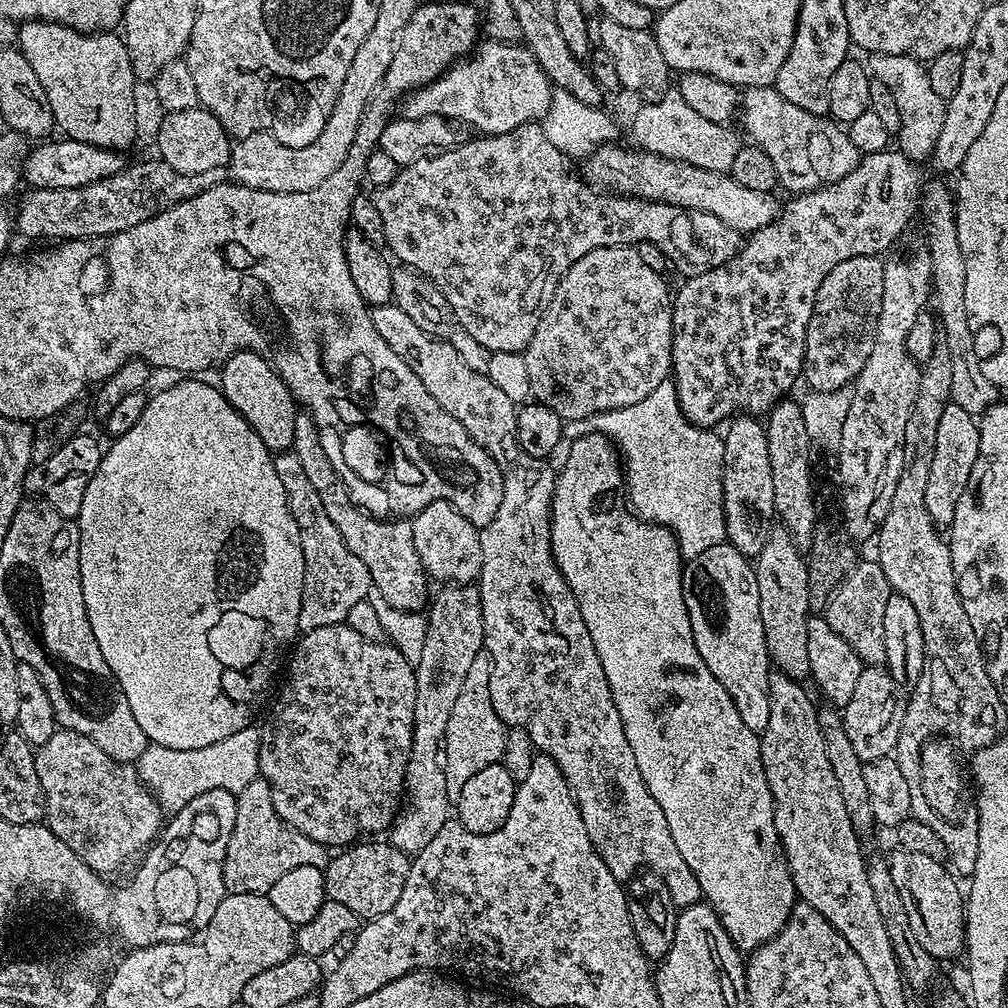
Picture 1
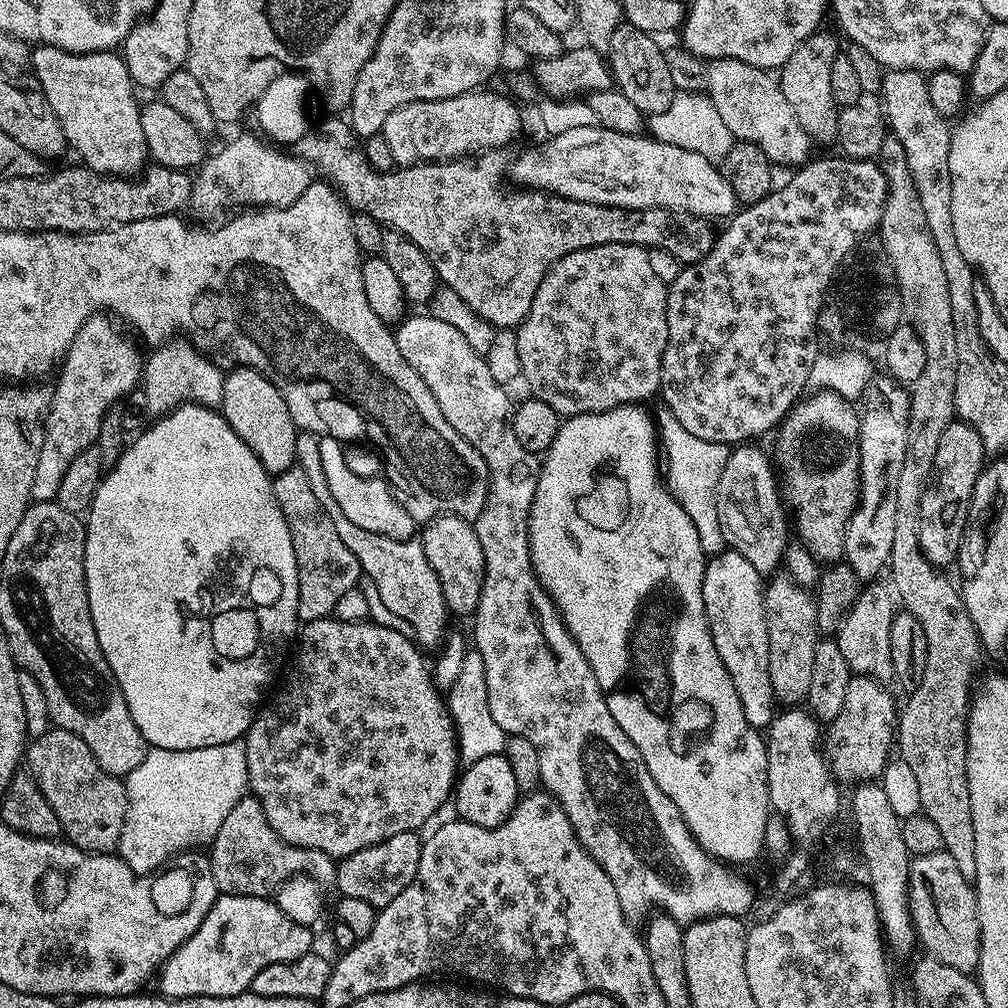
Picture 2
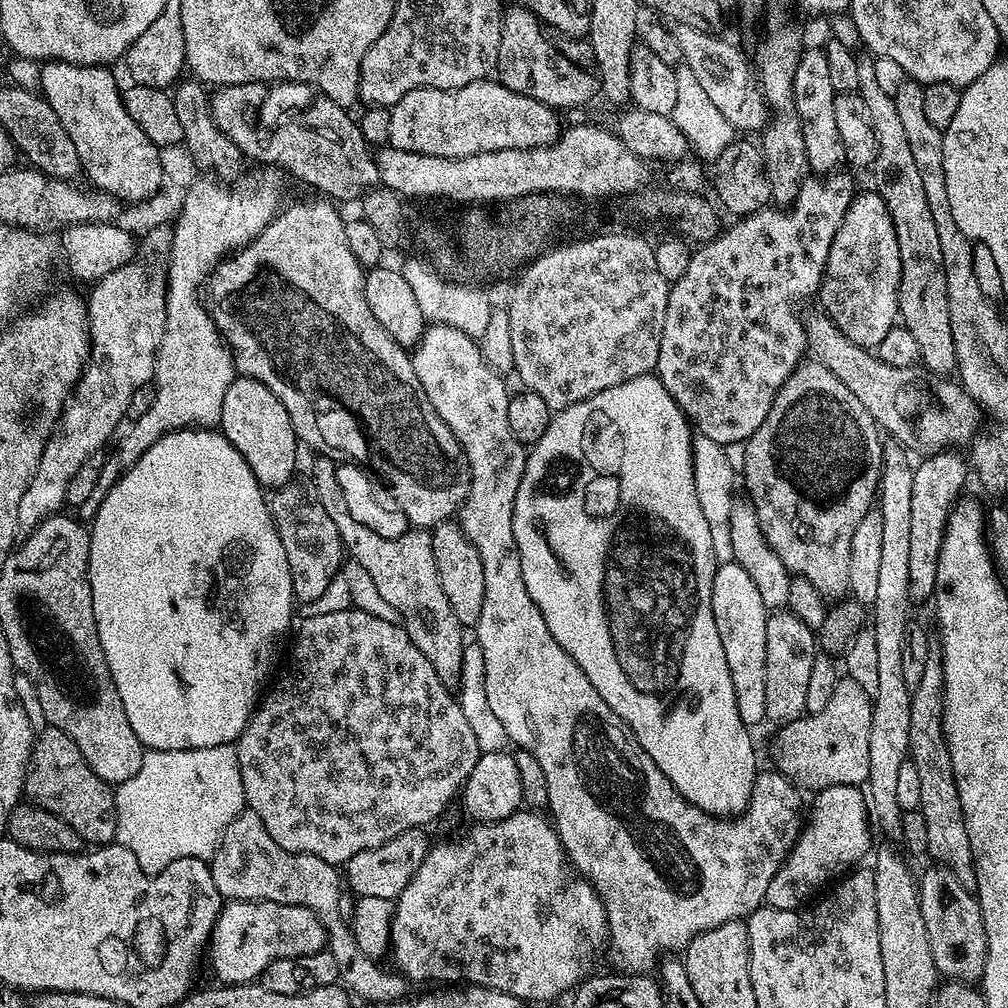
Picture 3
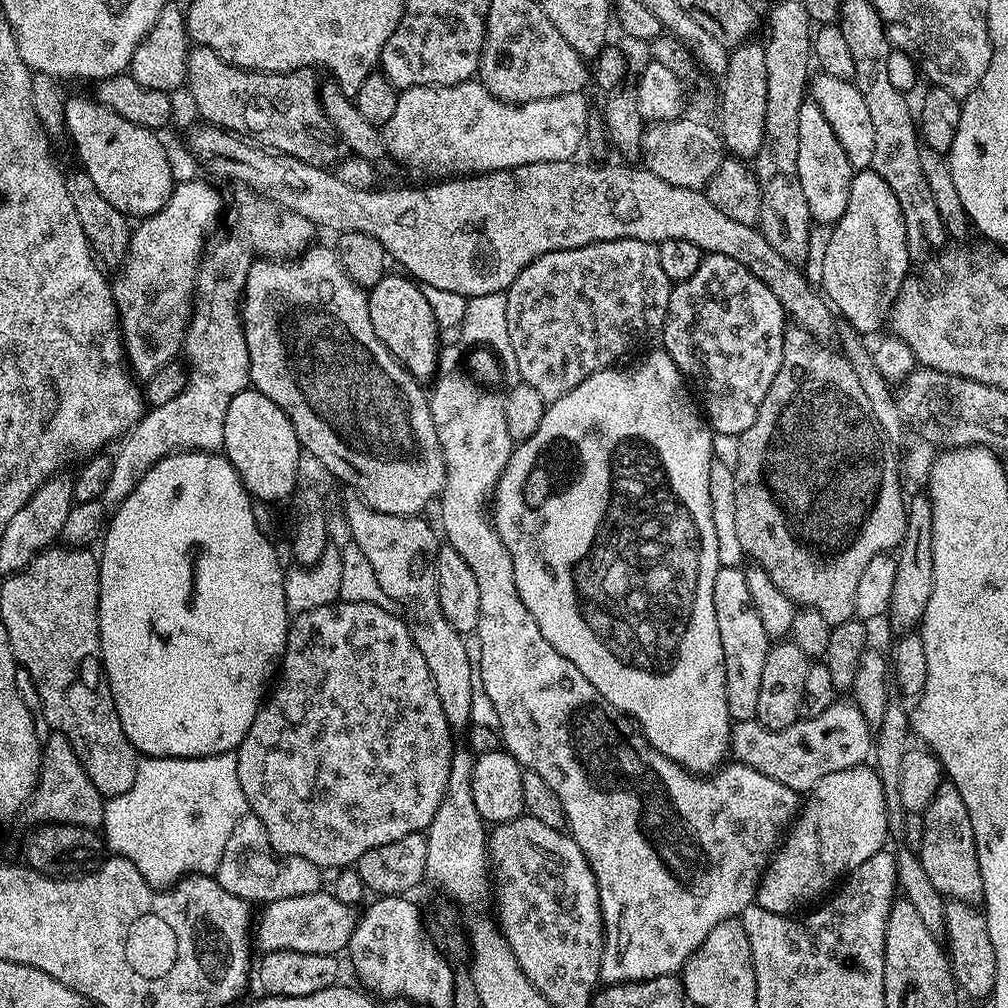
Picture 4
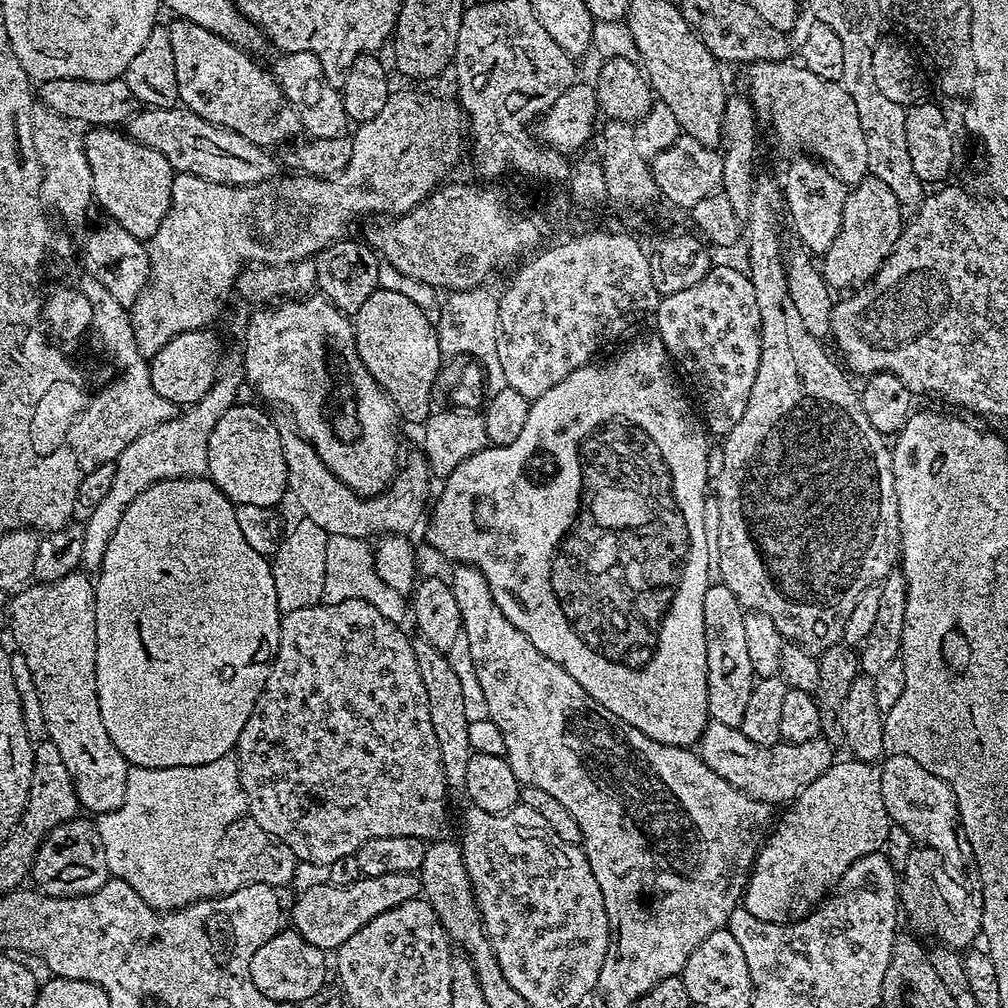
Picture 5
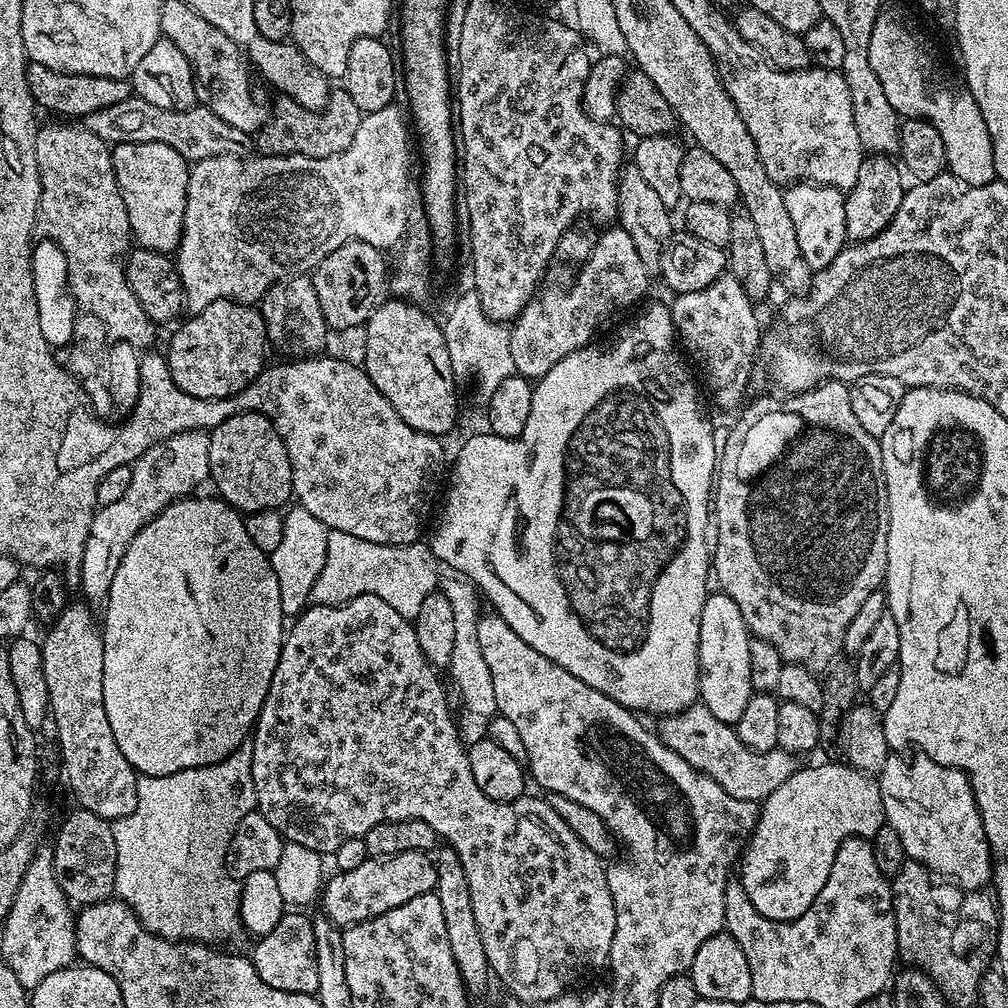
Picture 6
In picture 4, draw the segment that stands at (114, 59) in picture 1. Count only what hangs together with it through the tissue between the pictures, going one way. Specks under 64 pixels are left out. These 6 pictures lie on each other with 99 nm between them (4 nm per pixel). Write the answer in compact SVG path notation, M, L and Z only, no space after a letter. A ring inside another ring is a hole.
M91 95L71 96L64 102L66 136L76 147L79 167L98 186L98 194L129 218L152 216L172 197L174 181L166 150L155 131L128 122Z

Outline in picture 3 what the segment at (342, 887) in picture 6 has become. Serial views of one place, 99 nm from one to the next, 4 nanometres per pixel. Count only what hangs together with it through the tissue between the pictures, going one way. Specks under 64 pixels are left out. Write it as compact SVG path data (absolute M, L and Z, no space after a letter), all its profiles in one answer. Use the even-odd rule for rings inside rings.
M234 900L225 903L220 909L211 941L206 949L206 960L212 963L212 972L221 985L246 984L263 977L270 962L282 958L298 958L302 954L323 952L326 948L324 920L306 906L279 904L269 900Z

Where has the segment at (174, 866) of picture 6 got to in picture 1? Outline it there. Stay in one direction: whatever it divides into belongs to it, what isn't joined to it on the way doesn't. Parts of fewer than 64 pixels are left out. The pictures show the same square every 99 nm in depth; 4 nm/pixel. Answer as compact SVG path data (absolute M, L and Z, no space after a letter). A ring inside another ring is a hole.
M253 726L238 730L238 734L230 734L230 738L214 742L214 746L202 746L202 750L170 750L149 743L135 765L144 785L156 793L160 807L165 810L186 806L190 798L206 790L221 788L237 793L260 776L260 729Z

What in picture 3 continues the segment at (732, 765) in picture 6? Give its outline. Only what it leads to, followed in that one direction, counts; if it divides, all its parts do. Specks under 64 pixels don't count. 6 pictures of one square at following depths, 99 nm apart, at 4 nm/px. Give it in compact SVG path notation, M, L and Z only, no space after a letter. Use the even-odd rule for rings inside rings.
M847 678L837 679L834 694L822 710L805 714L800 719L783 725L772 748L775 771L801 789L821 790L832 784L863 785L870 774L870 728L873 697L858 682Z

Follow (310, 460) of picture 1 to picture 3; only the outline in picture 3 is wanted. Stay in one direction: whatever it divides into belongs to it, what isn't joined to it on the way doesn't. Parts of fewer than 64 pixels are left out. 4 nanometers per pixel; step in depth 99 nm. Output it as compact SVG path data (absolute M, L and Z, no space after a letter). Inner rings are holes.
M324 454L315 458L317 460L312 464L311 483L326 514L330 514L330 522L338 526L345 553L370 574L384 601L390 602L391 606L398 610L401 625L406 630L410 642L414 642L414 646L418 646L418 650L426 654L426 662L434 666L434 674L438 674L438 678L449 690L455 689L462 674L465 629L458 622L454 610L450 610L450 602L442 591L442 582L438 582L438 566L434 566L431 531L409 530L398 538L382 538L382 535L356 522L350 516L349 507L340 493L336 477L337 465L331 464L328 461L331 459Z

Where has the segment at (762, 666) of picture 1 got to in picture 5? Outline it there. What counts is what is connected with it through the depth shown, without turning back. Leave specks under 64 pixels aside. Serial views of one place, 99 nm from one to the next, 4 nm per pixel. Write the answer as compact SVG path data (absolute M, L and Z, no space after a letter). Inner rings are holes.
M723 582L709 583L704 603L704 625L706 626L706 644L708 646L708 714L726 726L740 727L746 714L746 702L750 702L754 673L750 664L750 646L746 646L746 609L740 599Z

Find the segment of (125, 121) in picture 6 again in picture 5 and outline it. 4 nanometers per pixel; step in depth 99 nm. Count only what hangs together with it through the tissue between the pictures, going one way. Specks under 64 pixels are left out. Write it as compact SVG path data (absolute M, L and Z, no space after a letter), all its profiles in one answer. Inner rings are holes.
M183 106L141 107L127 119L126 131L137 143L146 144L167 157L177 173L189 172L207 180L214 180L219 184L257 184L263 180L271 180L278 172L276 160L268 153L271 151L267 147L255 144L250 138L234 130L218 126Z

